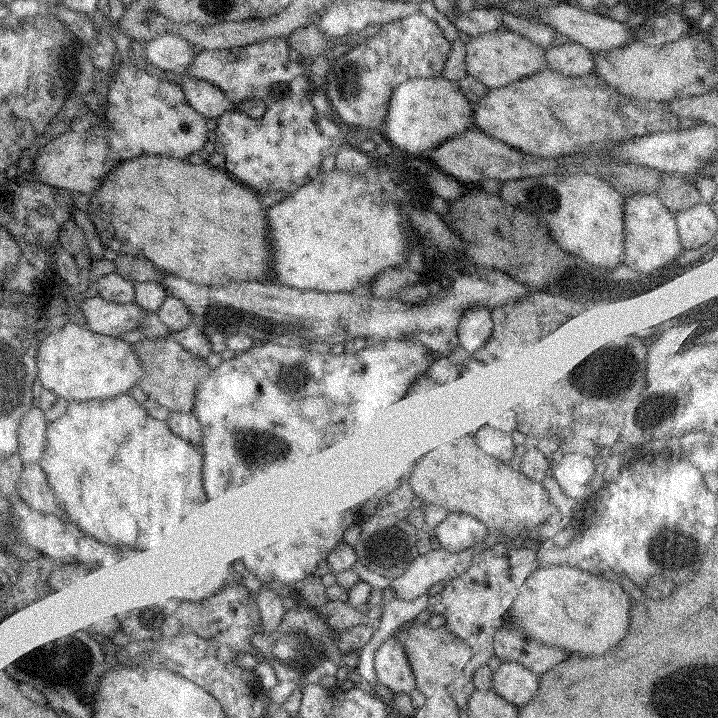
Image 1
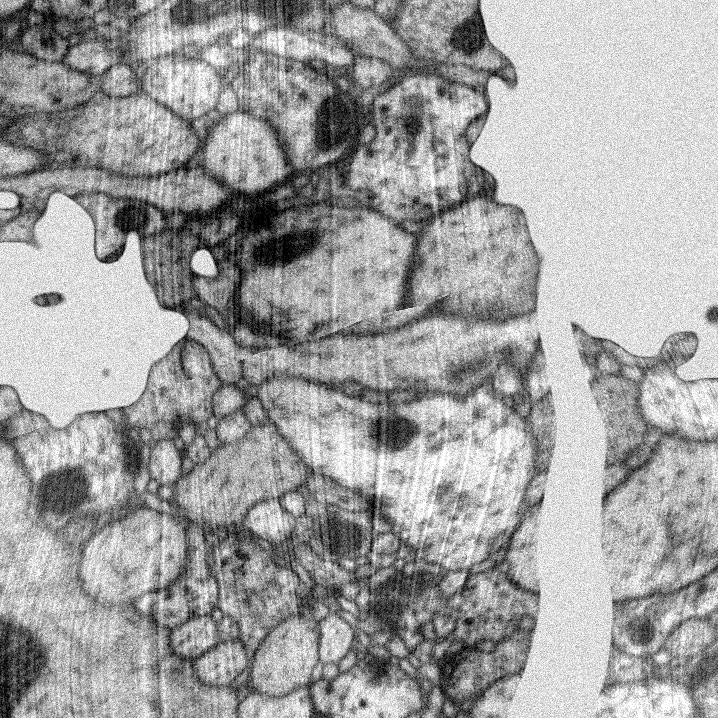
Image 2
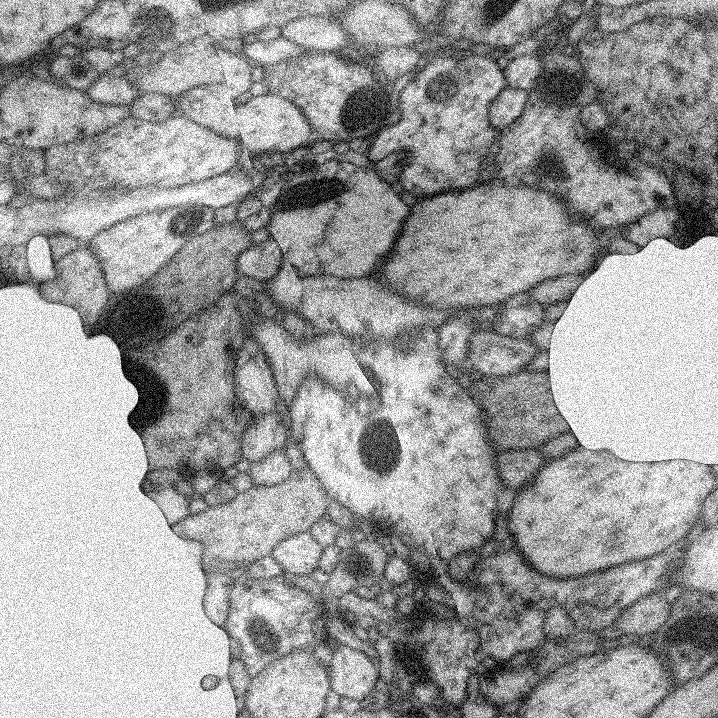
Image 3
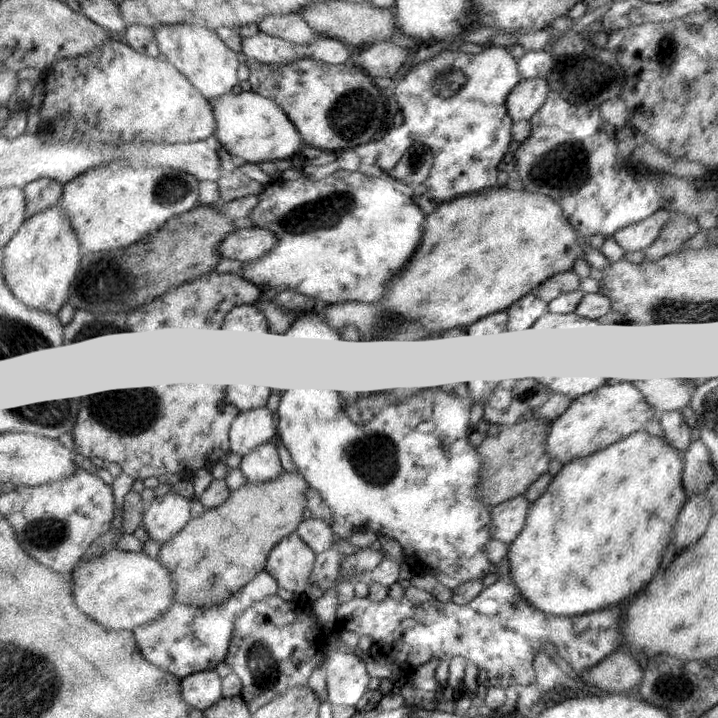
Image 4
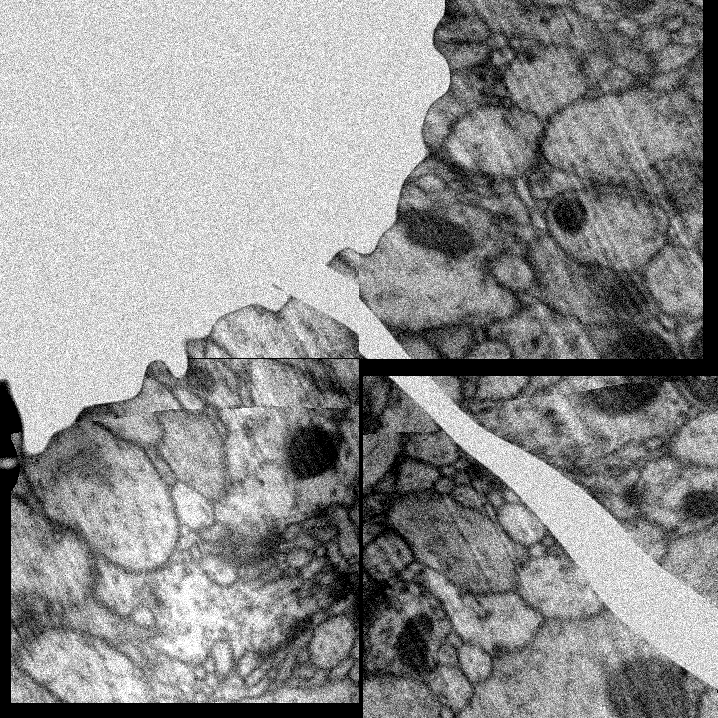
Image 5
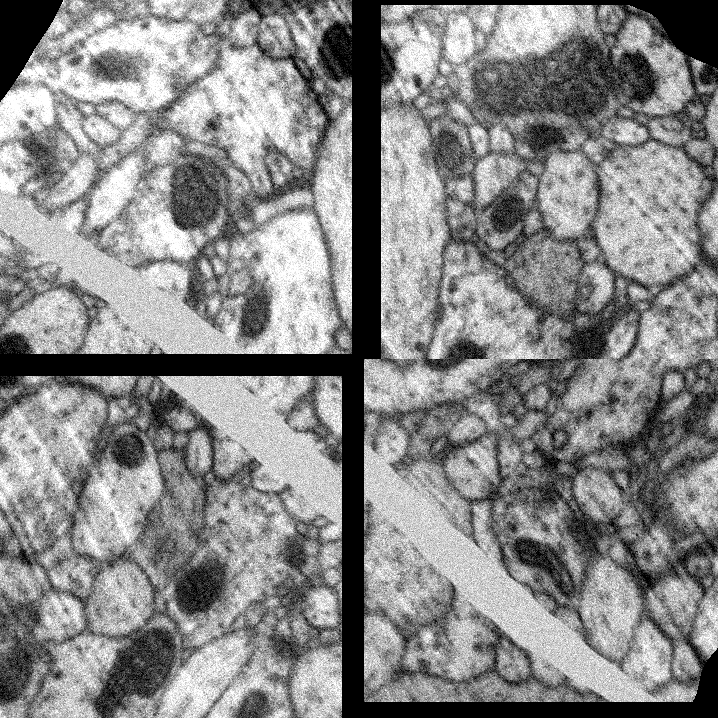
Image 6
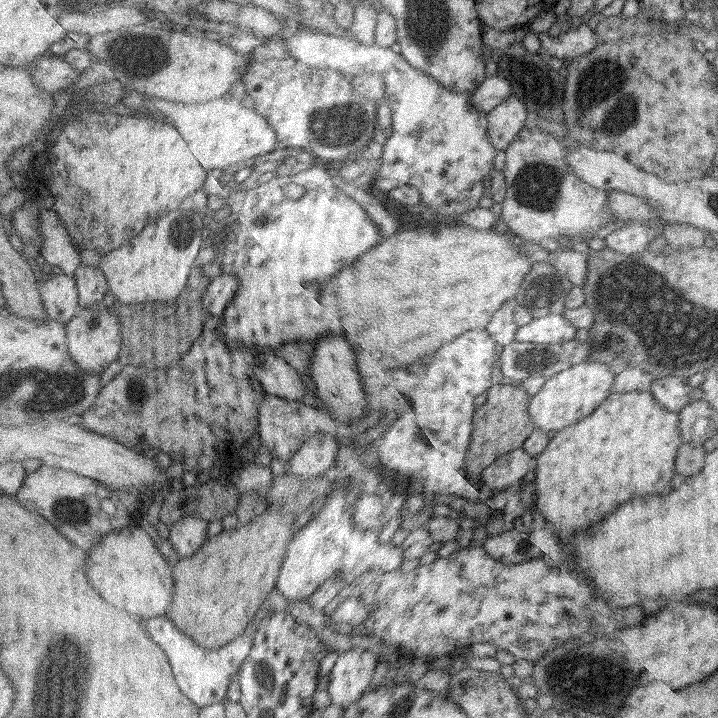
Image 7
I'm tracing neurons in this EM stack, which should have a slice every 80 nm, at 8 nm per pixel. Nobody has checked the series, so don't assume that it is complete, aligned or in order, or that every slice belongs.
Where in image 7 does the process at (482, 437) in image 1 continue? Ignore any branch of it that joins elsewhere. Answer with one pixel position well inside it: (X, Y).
(318, 456)

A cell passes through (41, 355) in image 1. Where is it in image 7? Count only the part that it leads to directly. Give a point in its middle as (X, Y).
(568, 397)

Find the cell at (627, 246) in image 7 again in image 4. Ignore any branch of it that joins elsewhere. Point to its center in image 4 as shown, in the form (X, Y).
(635, 238)

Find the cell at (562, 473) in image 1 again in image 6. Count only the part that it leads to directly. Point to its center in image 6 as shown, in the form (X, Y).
(323, 604)

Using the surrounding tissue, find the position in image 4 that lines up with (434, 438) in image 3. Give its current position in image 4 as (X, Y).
(447, 493)

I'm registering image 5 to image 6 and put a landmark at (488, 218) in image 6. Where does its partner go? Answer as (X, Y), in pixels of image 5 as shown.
(210, 366)

